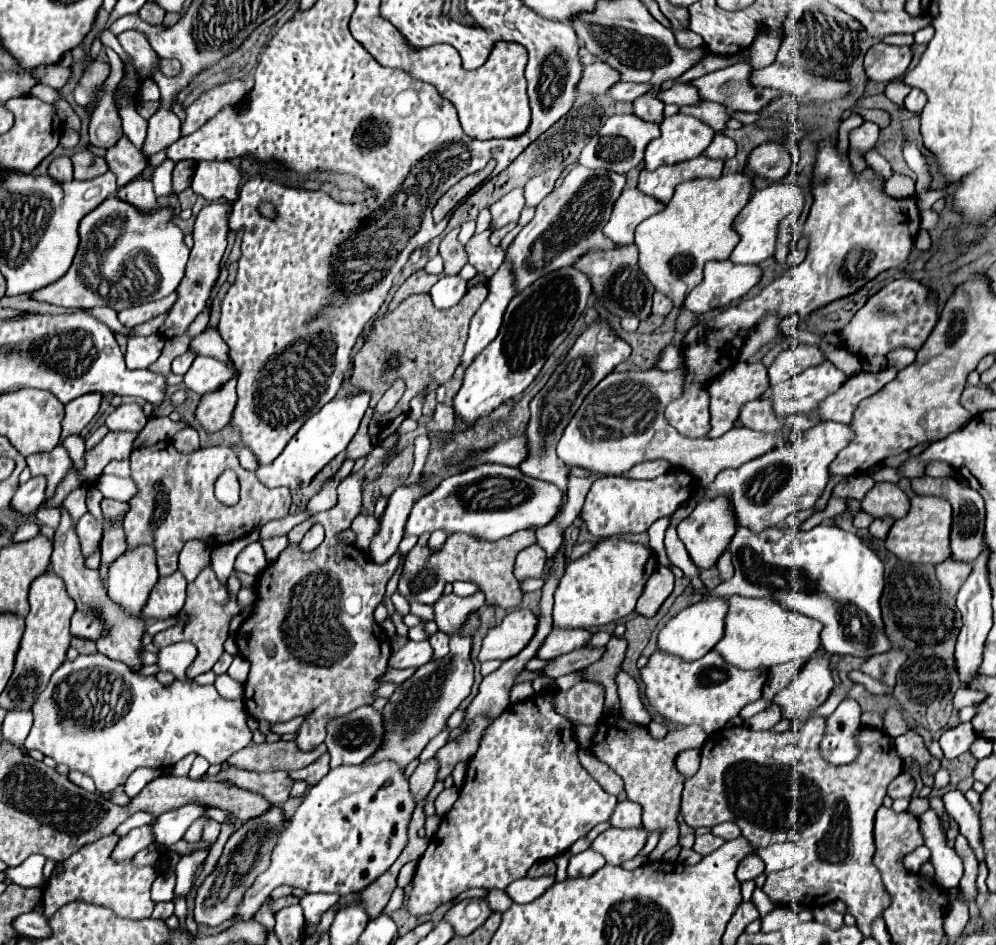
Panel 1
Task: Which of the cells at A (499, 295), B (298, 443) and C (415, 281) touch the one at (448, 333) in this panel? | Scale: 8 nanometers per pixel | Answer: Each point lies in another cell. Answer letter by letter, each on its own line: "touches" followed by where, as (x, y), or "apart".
A: touches (469, 324)
B: touches (368, 392)
C: touches (405, 298)

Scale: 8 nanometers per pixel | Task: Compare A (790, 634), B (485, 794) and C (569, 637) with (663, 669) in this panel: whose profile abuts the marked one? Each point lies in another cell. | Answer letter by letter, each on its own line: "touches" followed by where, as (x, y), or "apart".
A: touches (734, 665)
B: apart
C: apart

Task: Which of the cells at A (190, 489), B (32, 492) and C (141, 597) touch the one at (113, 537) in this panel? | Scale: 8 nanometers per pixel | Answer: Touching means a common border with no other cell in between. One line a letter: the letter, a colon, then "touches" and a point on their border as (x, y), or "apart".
A: touches (124, 536)
B: apart
C: touches (118, 557)

